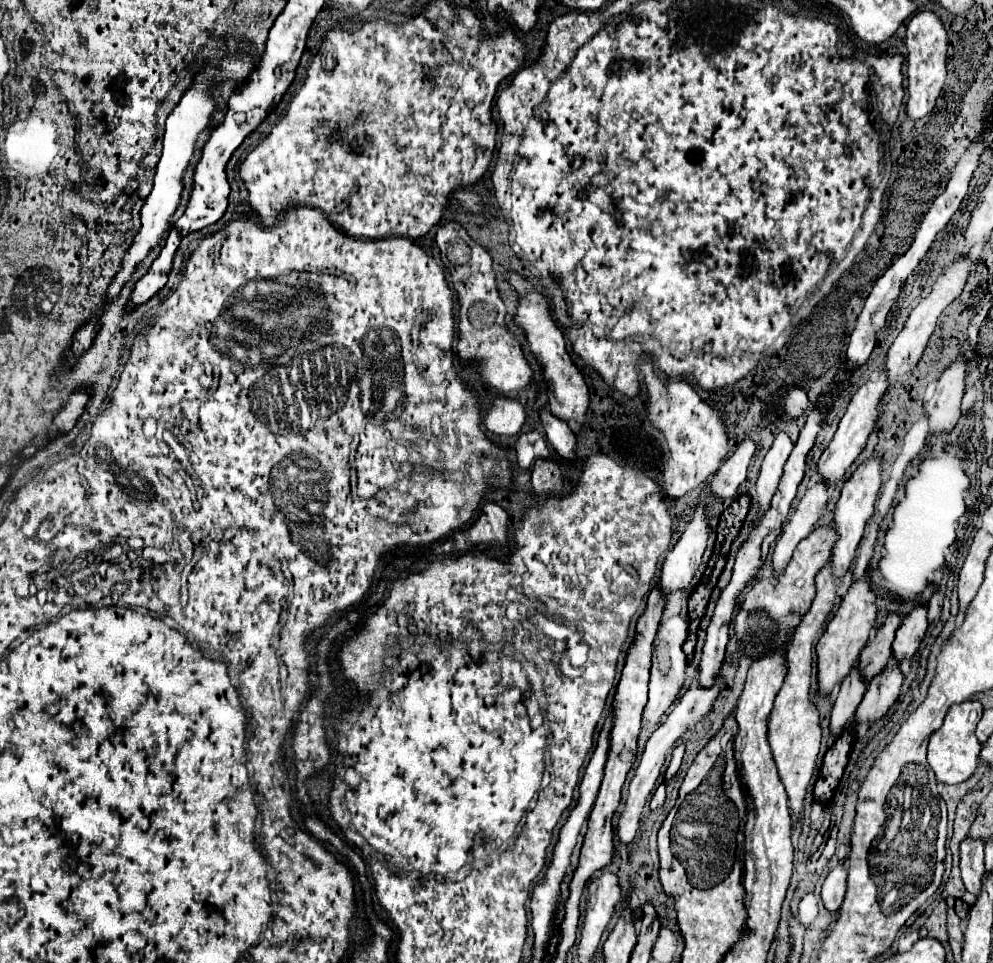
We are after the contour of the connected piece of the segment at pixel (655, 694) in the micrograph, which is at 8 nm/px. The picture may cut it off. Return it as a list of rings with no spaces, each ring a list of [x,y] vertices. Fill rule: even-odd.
[[[673,616],[667,618],[665,622],[661,622],[655,642],[653,642],[653,666],[651,666],[651,680],[649,680],[649,700],[645,704],[643,710],[643,728],[655,728],[657,722],[661,720],[661,716],[667,714],[667,708],[675,702],[681,684],[685,680],[685,670],[687,670],[687,662],[685,662],[685,654],[681,650],[681,644],[687,638],[687,620],[681,616]]]

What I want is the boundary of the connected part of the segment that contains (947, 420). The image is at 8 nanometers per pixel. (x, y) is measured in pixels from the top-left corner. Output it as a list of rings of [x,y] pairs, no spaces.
[[[957,358],[951,366],[947,366],[937,380],[933,398],[925,404],[931,434],[949,432],[961,416],[959,406],[965,392],[965,364],[965,358]]]

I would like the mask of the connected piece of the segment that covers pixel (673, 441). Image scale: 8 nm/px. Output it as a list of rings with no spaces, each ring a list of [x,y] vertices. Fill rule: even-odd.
[[[643,360],[639,364],[639,370],[643,376],[643,384],[647,388],[647,420],[665,436],[671,450],[669,462],[663,468],[661,490],[667,498],[677,500],[719,470],[729,450],[725,418],[719,410],[715,410],[699,398],[689,380],[661,380],[655,374],[653,364],[649,360]]]

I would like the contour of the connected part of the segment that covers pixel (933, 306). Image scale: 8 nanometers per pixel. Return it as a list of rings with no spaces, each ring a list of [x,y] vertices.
[[[965,254],[961,258],[955,258],[953,262],[949,262],[943,272],[939,274],[939,278],[935,280],[933,284],[933,290],[927,298],[923,298],[909,314],[903,330],[899,332],[899,336],[895,338],[895,342],[891,344],[889,348],[889,354],[887,354],[887,362],[885,362],[885,368],[887,368],[887,374],[889,374],[889,390],[901,380],[901,376],[909,370],[911,362],[917,362],[935,330],[935,324],[937,324],[937,318],[941,316],[941,312],[963,292],[963,286],[967,284],[967,278],[969,278],[969,272],[971,272],[971,256]]]

